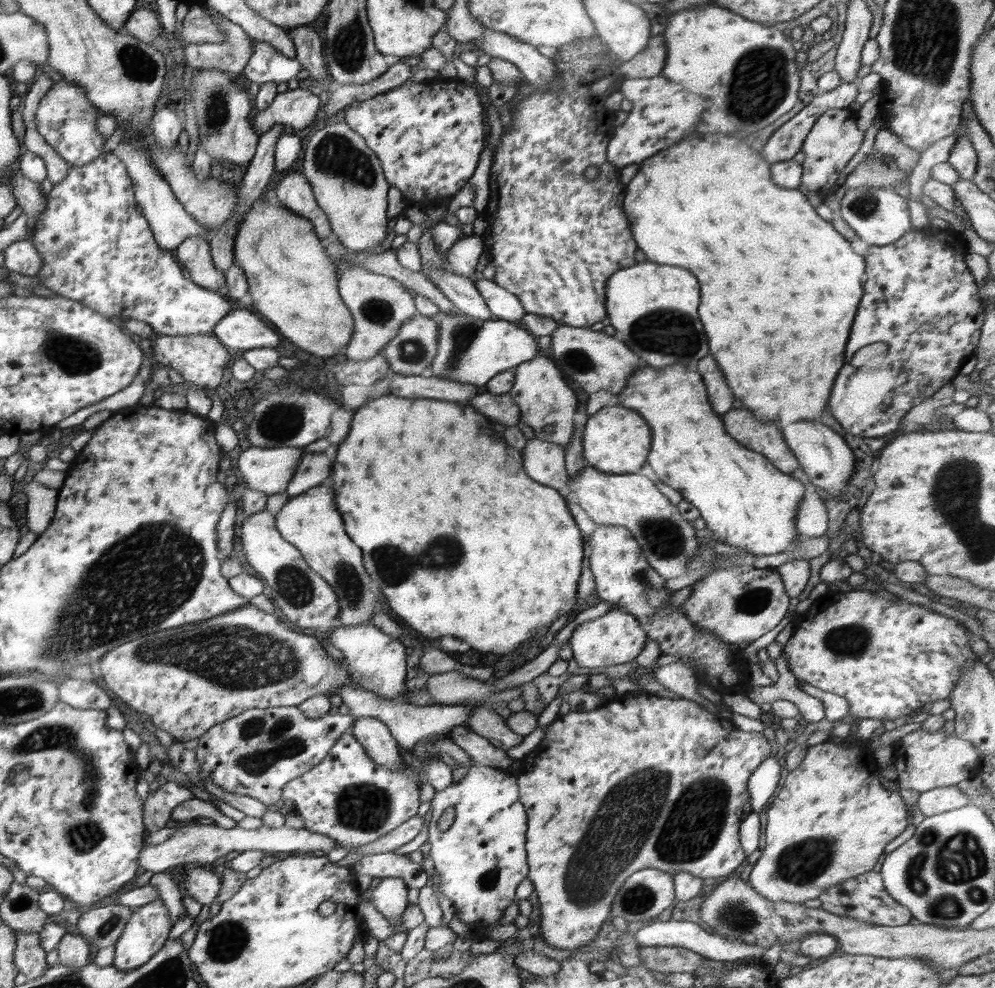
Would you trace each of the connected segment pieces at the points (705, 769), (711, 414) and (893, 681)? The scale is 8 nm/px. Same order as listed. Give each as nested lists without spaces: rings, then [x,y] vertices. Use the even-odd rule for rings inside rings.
[[[644,692],[644,696],[636,696],[636,698],[632,698],[632,700],[624,700],[624,702],[614,702],[613,700],[610,700],[610,704],[602,705],[599,708],[597,707],[596,710],[590,710],[590,712],[571,712],[566,714],[566,716],[559,716],[556,718],[549,724],[548,728],[546,728],[545,735],[540,743],[521,759],[519,773],[516,775],[519,786],[520,802],[524,805],[524,809],[526,809],[526,814],[528,815],[525,844],[526,852],[528,852],[527,863],[529,868],[527,877],[534,885],[534,892],[537,892],[538,894],[538,906],[540,906],[540,936],[542,937],[542,940],[550,946],[554,946],[554,948],[564,951],[575,951],[578,948],[589,946],[597,938],[602,924],[610,921],[612,900],[614,900],[616,892],[620,890],[620,886],[622,886],[634,872],[638,872],[638,870],[642,870],[643,868],[657,868],[658,870],[670,873],[671,875],[678,874],[678,872],[690,872],[690,874],[694,874],[694,876],[703,879],[718,878],[718,876],[728,876],[733,873],[746,858],[746,854],[742,850],[739,841],[739,828],[742,820],[753,811],[752,806],[750,806],[749,803],[750,795],[748,795],[748,780],[750,780],[752,772],[754,772],[754,770],[756,770],[768,756],[772,756],[770,743],[768,739],[764,737],[762,732],[746,732],[741,730],[733,723],[733,721],[728,721],[718,715],[710,714],[710,712],[707,712],[698,705],[697,702],[691,701],[690,699],[682,700],[682,698],[680,698],[680,700],[672,700],[672,698],[658,698],[658,696],[652,696],[652,693],[650,693],[650,698],[648,698],[648,692]]]
[[[646,364],[639,365],[638,370],[628,378],[624,390],[617,395],[618,404],[641,414],[650,428],[652,441],[647,464],[658,480],[679,490],[683,500],[690,502],[700,512],[717,541],[764,556],[790,550],[798,536],[794,518],[804,499],[804,485],[791,474],[777,470],[761,453],[741,446],[726,435],[721,415],[712,410],[702,376],[696,369],[692,369],[694,372],[690,370],[688,366],[680,364],[660,370],[646,368]]]
[[[852,590],[842,595],[815,598],[815,603],[798,617],[794,632],[783,646],[788,667],[796,680],[843,696],[850,704],[848,714],[855,720],[876,718],[900,721],[900,716],[925,713],[936,700],[950,698],[964,666],[979,660],[968,640],[968,629],[958,620],[943,616],[924,605],[906,600],[886,600],[876,591]]]

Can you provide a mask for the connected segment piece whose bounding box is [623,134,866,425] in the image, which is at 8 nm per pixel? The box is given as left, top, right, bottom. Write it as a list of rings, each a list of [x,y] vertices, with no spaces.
[[[706,136],[702,140],[686,140],[676,146],[658,151],[656,154],[641,161],[639,170],[626,186],[623,201],[624,213],[630,224],[632,238],[637,248],[642,250],[648,261],[663,265],[684,266],[692,270],[692,274],[700,282],[700,320],[708,332],[710,354],[718,362],[718,368],[724,372],[726,382],[734,394],[734,398],[742,400],[742,404],[754,414],[758,422],[780,420],[781,425],[794,422],[818,422],[822,404],[826,408],[834,380],[838,370],[844,366],[844,348],[848,342],[848,332],[852,328],[856,310],[864,294],[864,275],[866,261],[864,255],[857,254],[850,246],[850,241],[838,233],[832,224],[823,220],[814,206],[810,205],[805,195],[798,189],[787,189],[777,184],[771,178],[771,164],[760,152],[751,149],[745,140],[735,137]]]

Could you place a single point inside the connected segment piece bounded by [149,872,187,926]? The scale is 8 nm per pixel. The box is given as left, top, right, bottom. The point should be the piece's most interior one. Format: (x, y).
(170, 891)

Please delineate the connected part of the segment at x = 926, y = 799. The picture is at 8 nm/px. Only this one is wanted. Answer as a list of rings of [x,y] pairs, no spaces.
[[[957,785],[938,787],[920,793],[914,811],[920,811],[926,817],[966,806],[969,798]]]

